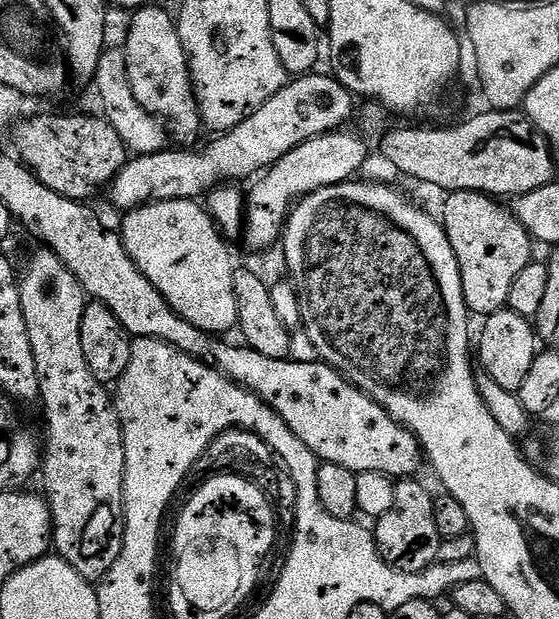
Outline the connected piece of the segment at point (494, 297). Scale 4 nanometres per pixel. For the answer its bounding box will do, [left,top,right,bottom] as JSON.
[439,191,534,315]

